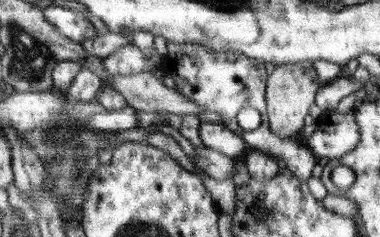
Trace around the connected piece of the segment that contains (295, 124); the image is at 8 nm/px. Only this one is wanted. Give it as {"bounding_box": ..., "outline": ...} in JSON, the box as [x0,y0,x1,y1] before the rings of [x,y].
{"bounding_box":[267,62,321,140],"outline":[[[311,62],[275,66],[267,80],[267,118],[271,120],[271,134],[287,140],[303,126],[307,110],[315,104],[315,92],[321,86]]]}

